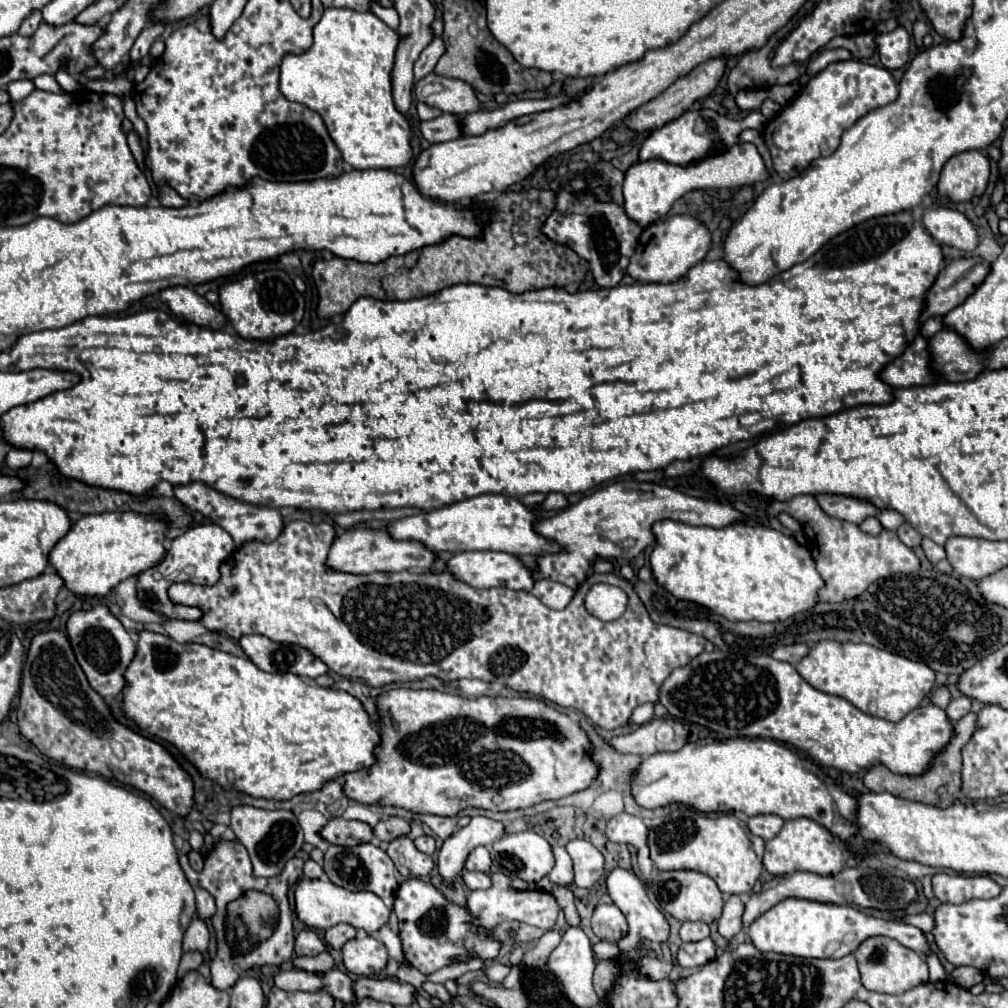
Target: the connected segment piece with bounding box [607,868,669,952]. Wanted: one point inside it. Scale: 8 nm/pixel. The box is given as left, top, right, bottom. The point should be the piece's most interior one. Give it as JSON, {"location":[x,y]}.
{"location":[646,922]}

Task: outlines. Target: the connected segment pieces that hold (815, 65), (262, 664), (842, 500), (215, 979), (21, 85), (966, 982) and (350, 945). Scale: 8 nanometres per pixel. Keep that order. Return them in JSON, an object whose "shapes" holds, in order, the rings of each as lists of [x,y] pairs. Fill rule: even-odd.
{"shapes":[[[[843,48],[835,49],[835,50],[828,50],[824,49],[821,51],[815,59],[812,59],[807,67],[806,73],[816,74],[817,72],[820,72],[824,68],[826,68],[830,63],[839,61],[839,60],[847,60],[851,59],[852,55],[851,53]]],[[[243,636],[239,640],[239,646],[247,654],[247,658],[265,672],[277,672],[277,674],[297,674],[307,678],[317,678],[321,674],[327,674],[329,668],[319,658],[311,656],[305,648],[293,646],[293,644],[281,644],[273,642],[265,636]]],[[[819,494],[817,502],[829,516],[855,524],[861,524],[869,516],[881,514],[881,508],[877,508],[875,504],[843,494]]],[[[217,952],[217,956],[211,962],[211,984],[219,990],[229,990],[239,978],[241,974],[235,970],[233,956],[229,958],[223,952]],[[223,986],[229,986],[229,988],[223,988]]],[[[17,80],[17,82],[11,82],[7,86],[7,92],[11,94],[11,100],[13,102],[19,102],[19,100],[27,98],[33,90],[35,90],[35,86],[33,86],[31,80]]],[[[959,966],[949,974],[949,980],[957,982],[963,988],[971,988],[971,986],[983,982],[983,974],[977,968],[971,968],[971,966]]],[[[373,936],[353,938],[343,946],[343,964],[357,976],[379,976],[387,964],[387,948]]]]}

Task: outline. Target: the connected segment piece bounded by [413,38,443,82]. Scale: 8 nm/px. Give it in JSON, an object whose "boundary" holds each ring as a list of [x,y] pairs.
{"boundary":[[[433,38],[431,44],[421,52],[421,56],[417,58],[417,62],[413,66],[415,82],[433,72],[433,68],[435,68],[435,64],[437,64],[437,60],[439,60],[441,54],[443,54],[443,40],[441,38]]]}

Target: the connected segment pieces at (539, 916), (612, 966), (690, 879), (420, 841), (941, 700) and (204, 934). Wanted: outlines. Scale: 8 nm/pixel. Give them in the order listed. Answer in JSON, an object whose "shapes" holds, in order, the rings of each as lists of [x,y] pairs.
{"shapes":[[[[495,874],[495,882],[491,888],[473,890],[471,896],[467,898],[467,910],[473,918],[473,924],[483,928],[485,932],[493,932],[499,924],[509,922],[509,920],[519,920],[519,922],[539,926],[543,930],[551,930],[555,926],[555,920],[559,914],[559,906],[549,892],[545,892],[545,890],[521,890],[519,892],[519,890],[511,888],[509,878],[503,874]]],[[[603,960],[603,962],[597,962],[597,968],[595,968],[595,978],[593,978],[593,984],[595,984],[595,992],[599,996],[605,996],[611,986],[613,986],[613,980],[619,976],[619,968],[613,960]]],[[[669,870],[669,872],[659,872],[653,886],[651,886],[653,894],[657,896],[661,908],[665,912],[669,912],[673,918],[681,920],[681,922],[705,922],[711,924],[715,920],[719,920],[721,916],[721,908],[723,908],[723,898],[721,892],[715,884],[713,878],[709,878],[703,872],[695,872],[695,870]]],[[[421,836],[421,838],[415,838],[415,848],[423,854],[433,854],[435,852],[435,840],[431,836]]],[[[945,686],[937,688],[937,690],[933,690],[933,694],[931,694],[931,702],[933,702],[935,706],[939,706],[939,708],[945,708],[945,706],[951,702],[951,692],[949,692]]],[[[197,916],[193,918],[193,922],[189,924],[187,932],[185,932],[185,938],[183,938],[183,952],[193,952],[193,950],[199,950],[199,952],[205,952],[207,950],[207,944],[209,944],[209,928],[205,922],[201,922]]]]}

